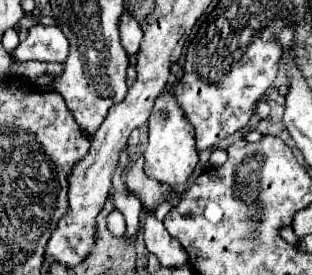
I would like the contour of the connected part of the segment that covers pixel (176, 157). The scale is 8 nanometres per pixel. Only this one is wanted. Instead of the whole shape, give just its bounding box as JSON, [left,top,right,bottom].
[144,93,198,193]

